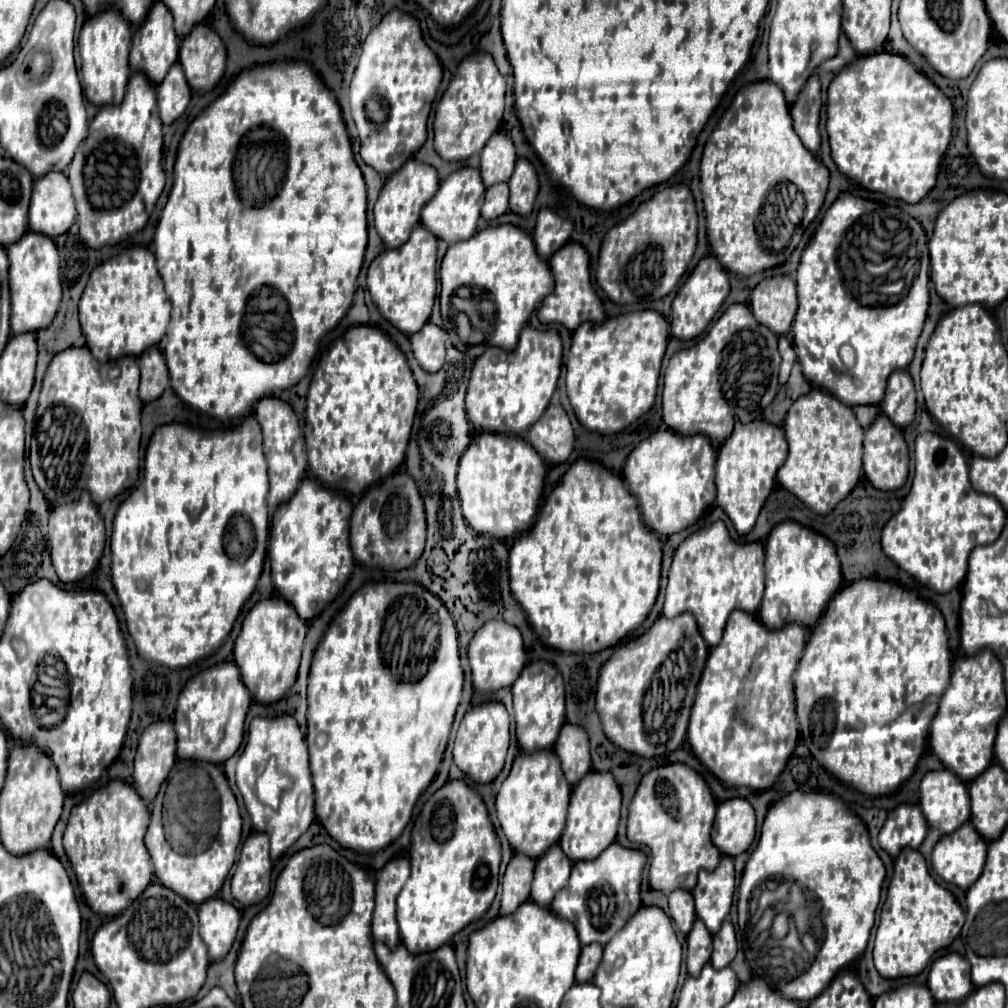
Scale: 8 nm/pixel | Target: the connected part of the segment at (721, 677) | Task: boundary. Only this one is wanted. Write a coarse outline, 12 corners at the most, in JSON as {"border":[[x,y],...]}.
{"border":[[734,611],[690,715],[726,789],[774,785],[798,741],[806,631]]}

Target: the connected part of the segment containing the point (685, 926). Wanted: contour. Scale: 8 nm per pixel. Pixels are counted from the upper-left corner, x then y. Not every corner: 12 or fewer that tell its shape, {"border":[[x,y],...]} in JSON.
{"border":[[674,891],[670,917],[688,935],[696,921],[694,899],[688,891]]}

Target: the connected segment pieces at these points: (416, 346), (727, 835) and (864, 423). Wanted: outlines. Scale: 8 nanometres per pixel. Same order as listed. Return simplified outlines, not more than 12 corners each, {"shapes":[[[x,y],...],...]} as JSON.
{"shapes":[[[426,323],[410,337],[424,371],[436,373],[446,359],[446,331]],[[746,799],[718,805],[712,843],[736,857],[756,837],[756,815]],[[860,405],[854,409],[860,427],[870,427],[878,417],[876,405]]]}

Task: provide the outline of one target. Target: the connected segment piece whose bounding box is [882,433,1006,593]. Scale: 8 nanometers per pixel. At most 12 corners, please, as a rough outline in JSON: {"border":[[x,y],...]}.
{"border":[[916,439],[882,551],[936,593],[964,581],[1006,511],[972,489],[962,447]]}

